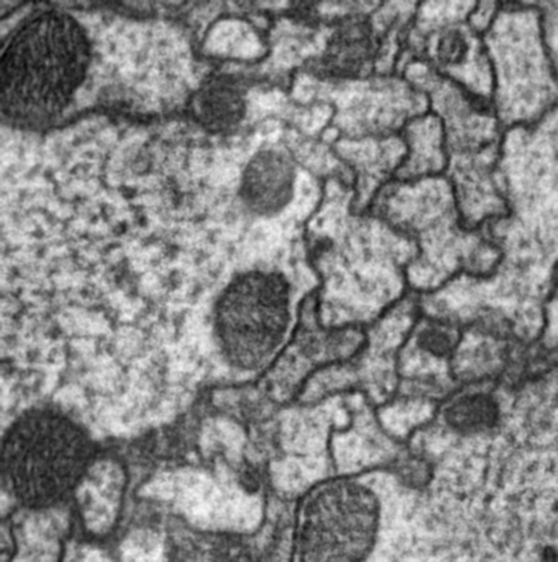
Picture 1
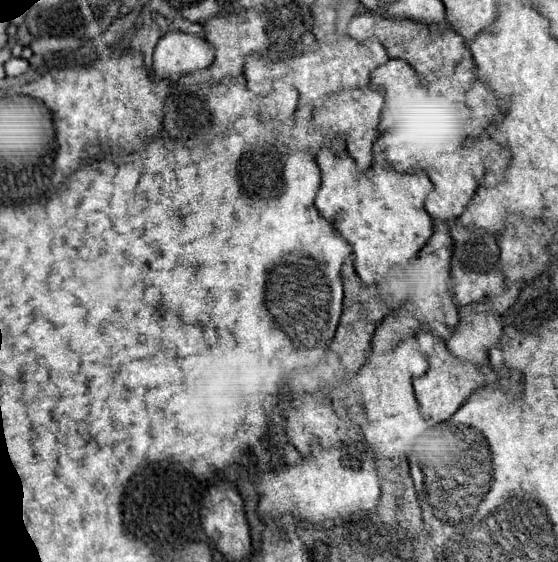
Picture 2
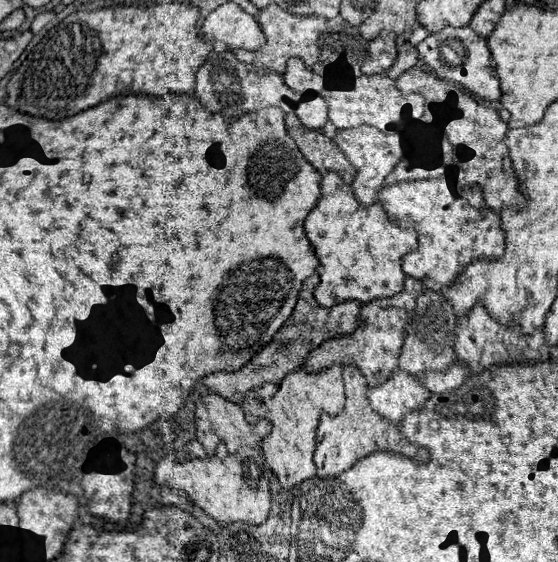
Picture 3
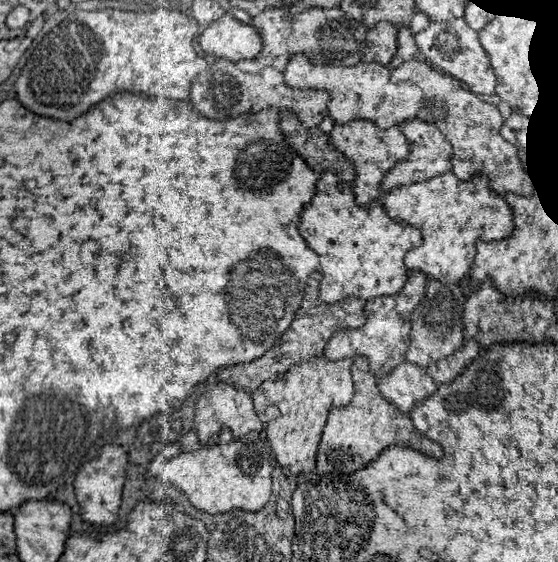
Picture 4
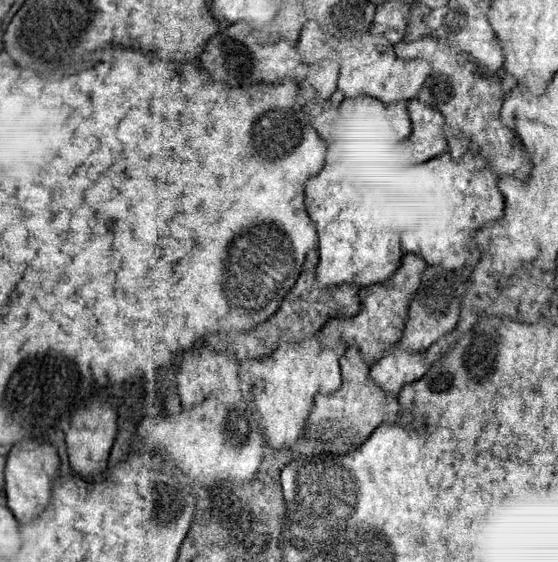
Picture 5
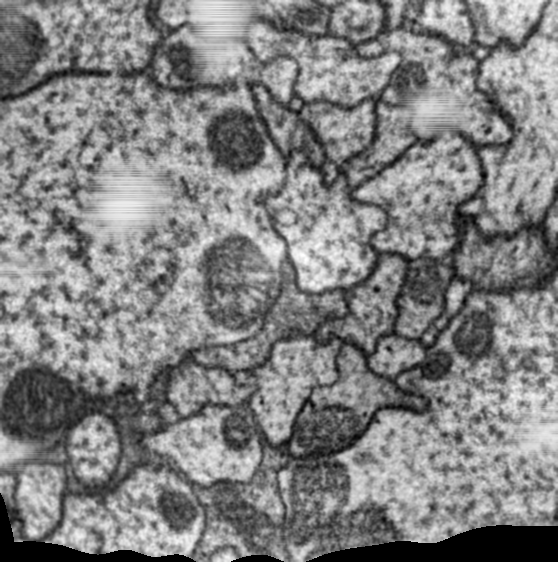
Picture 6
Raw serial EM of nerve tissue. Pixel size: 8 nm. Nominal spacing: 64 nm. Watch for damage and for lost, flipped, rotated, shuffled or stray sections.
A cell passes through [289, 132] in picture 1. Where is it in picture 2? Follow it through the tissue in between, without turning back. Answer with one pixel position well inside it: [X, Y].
[295, 133]

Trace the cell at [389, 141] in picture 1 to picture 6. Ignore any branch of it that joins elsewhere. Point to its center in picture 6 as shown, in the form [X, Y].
[348, 133]

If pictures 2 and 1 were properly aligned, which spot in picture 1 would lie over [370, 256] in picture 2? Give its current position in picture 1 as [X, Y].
[336, 296]

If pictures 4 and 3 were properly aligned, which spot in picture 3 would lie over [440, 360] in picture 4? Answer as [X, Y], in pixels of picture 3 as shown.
[435, 367]

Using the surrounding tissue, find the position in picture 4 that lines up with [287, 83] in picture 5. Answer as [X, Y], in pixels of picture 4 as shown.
[276, 108]

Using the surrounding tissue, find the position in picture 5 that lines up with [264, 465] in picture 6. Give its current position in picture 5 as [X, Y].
[268, 461]

